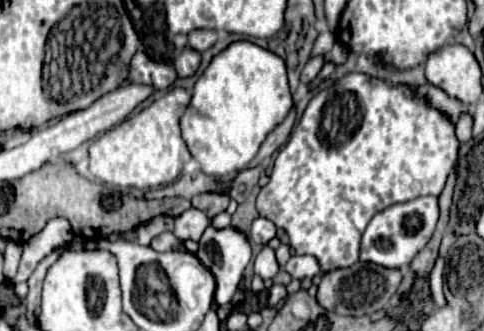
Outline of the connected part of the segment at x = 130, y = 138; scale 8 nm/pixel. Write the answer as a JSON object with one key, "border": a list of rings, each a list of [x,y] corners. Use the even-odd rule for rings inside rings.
{"border":[[[172,88],[150,106],[130,116],[126,122],[110,128],[98,136],[90,146],[90,172],[102,184],[150,188],[170,184],[190,158],[188,148],[180,136],[180,116],[184,114],[190,96],[184,88]]]}

